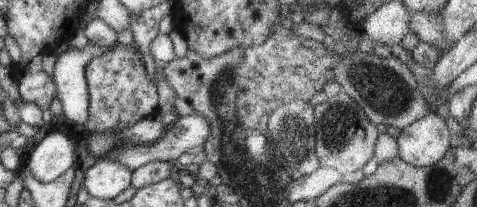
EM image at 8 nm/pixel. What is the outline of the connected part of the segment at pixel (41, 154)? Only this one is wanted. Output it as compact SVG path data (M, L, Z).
M47 129L33 146L23 164L42 183L52 182L74 164L74 144L61 132Z

